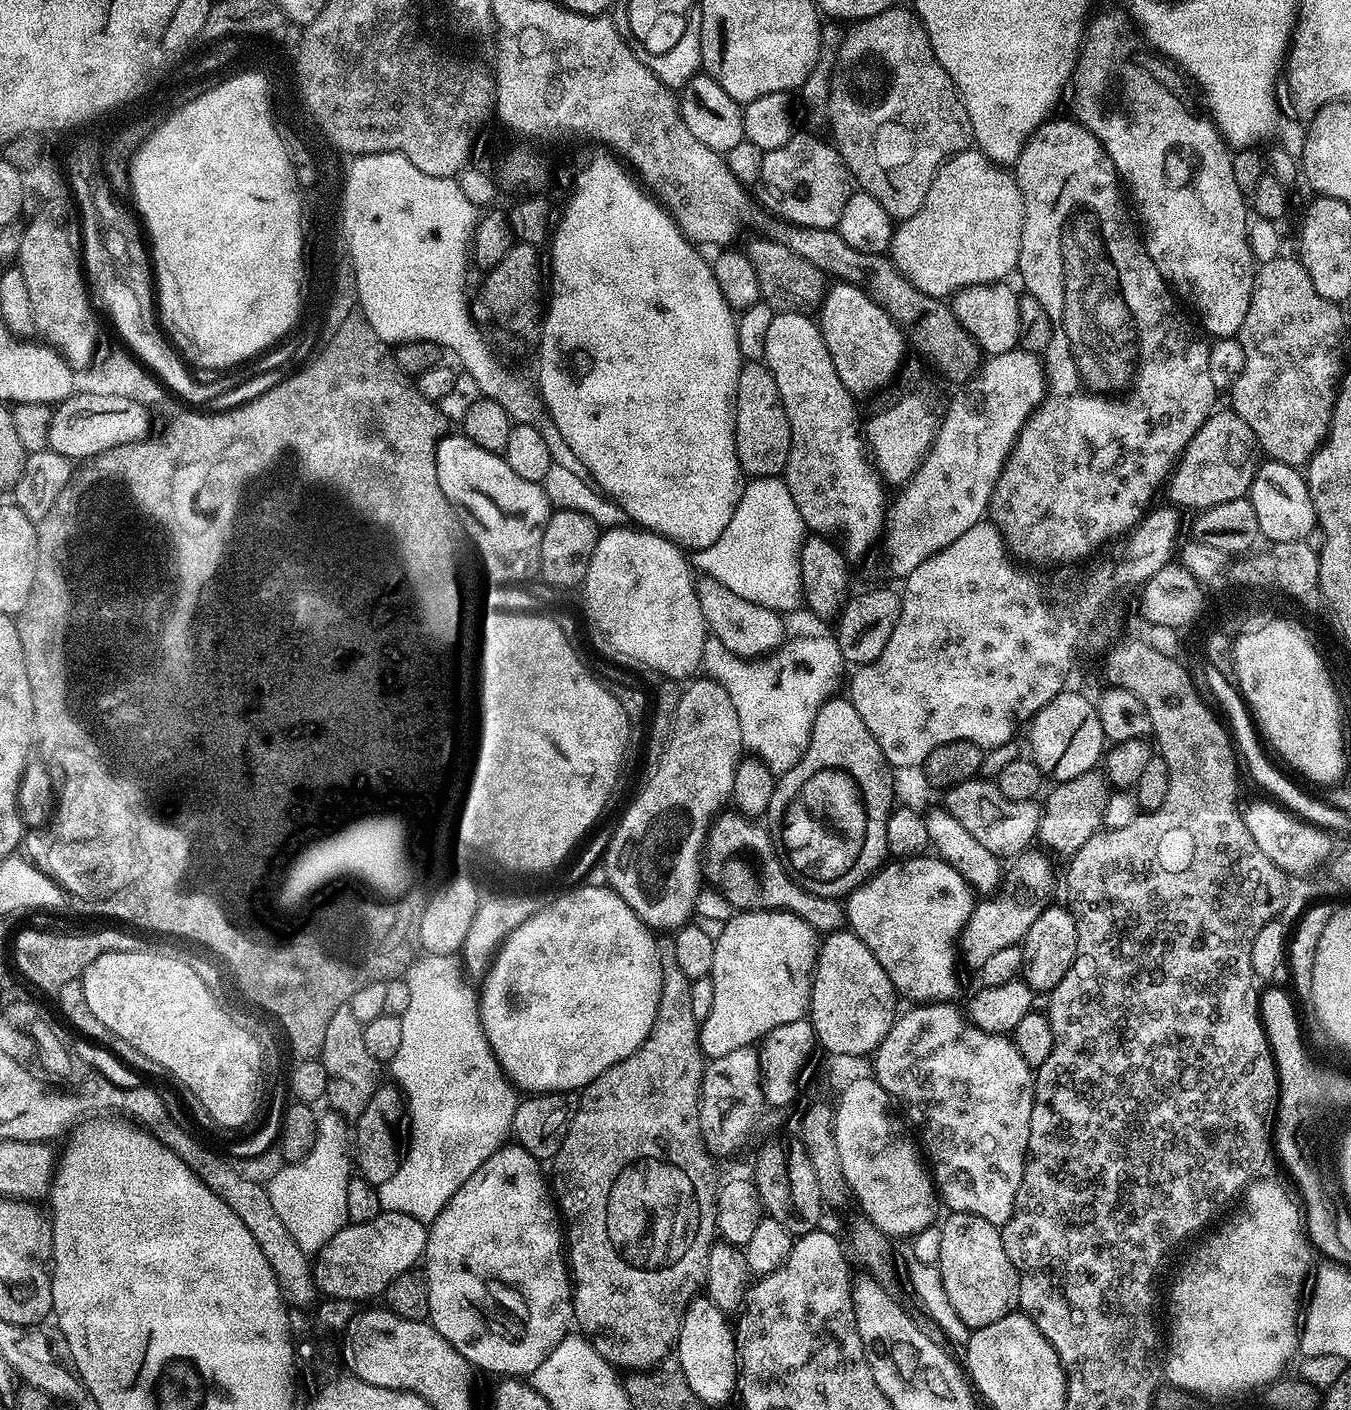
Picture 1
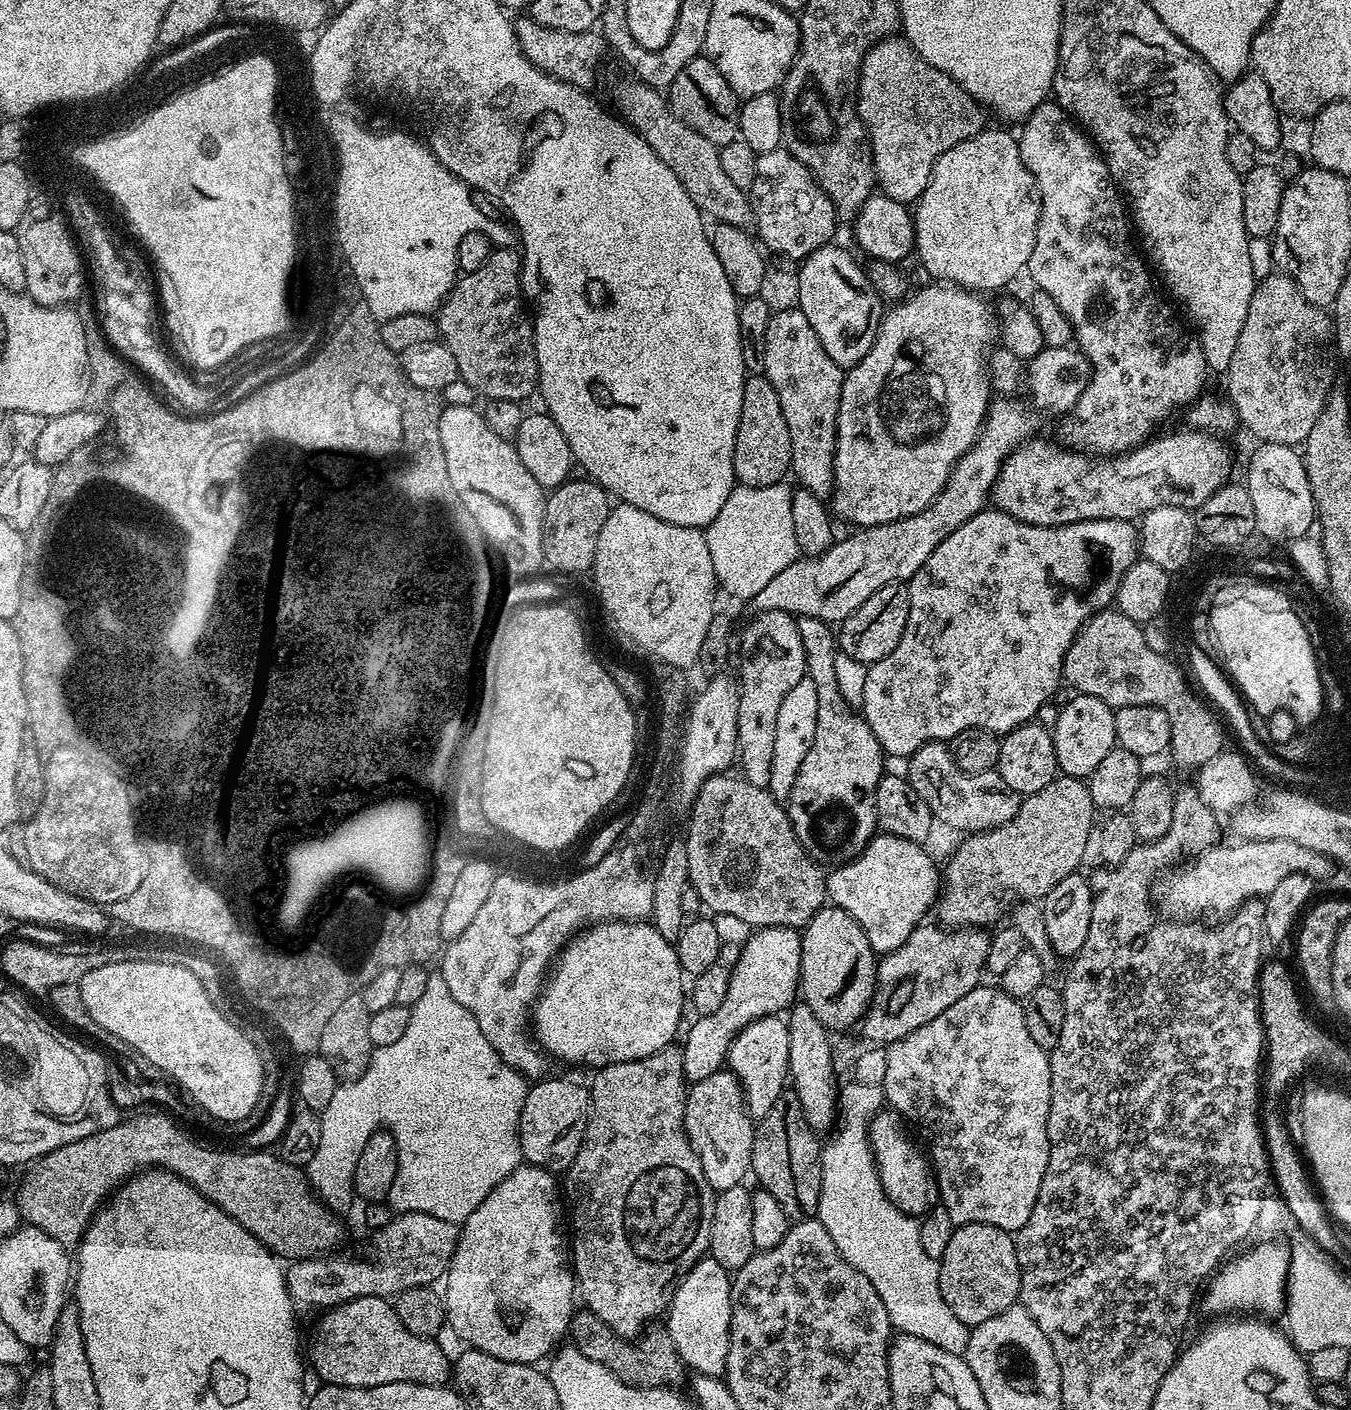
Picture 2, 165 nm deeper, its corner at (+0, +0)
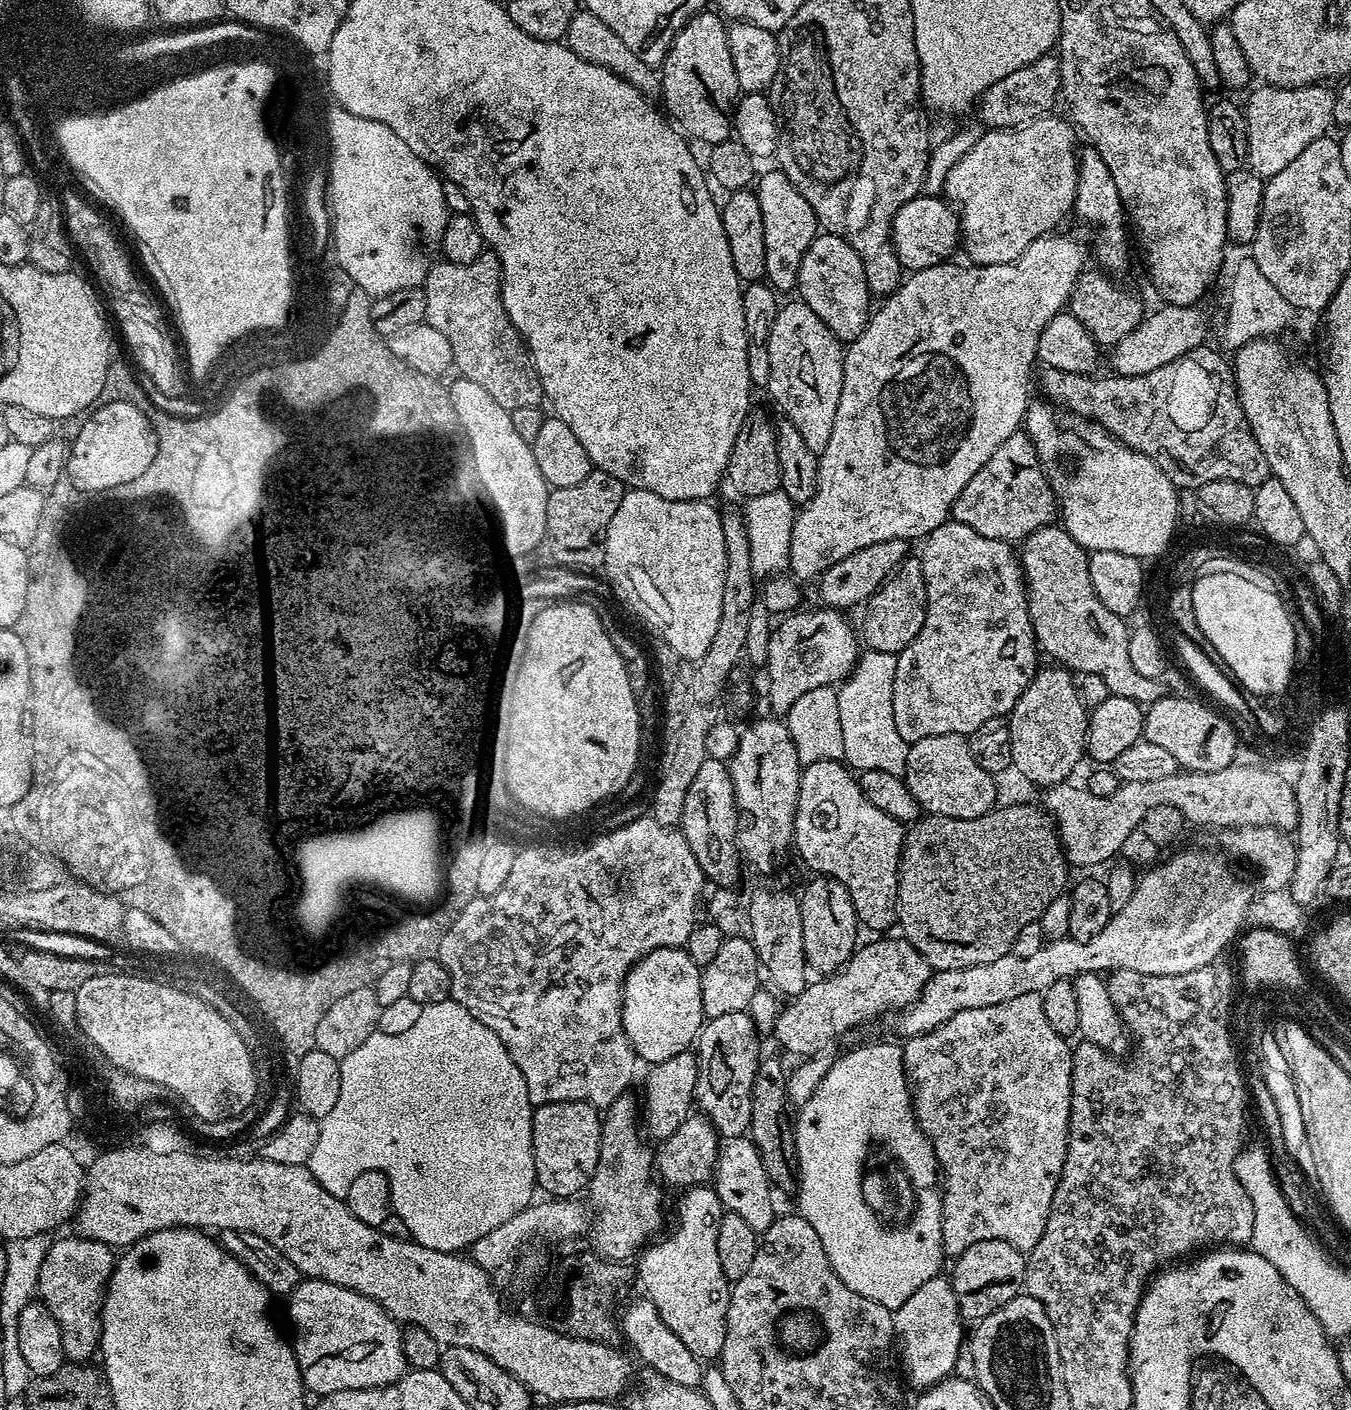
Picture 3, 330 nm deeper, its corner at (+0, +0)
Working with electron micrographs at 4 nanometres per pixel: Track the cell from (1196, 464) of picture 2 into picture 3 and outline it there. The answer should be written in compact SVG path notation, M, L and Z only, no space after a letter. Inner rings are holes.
M1021 430L1010 434L990 458L986 466L966 482L966 490L958 494L952 503L951 519L978 530L982 538L998 538L1009 542L1022 542L1034 530L1051 524L1057 519L1058 505L1052 487L1044 478L1044 469L1029 439L1028 433Z

